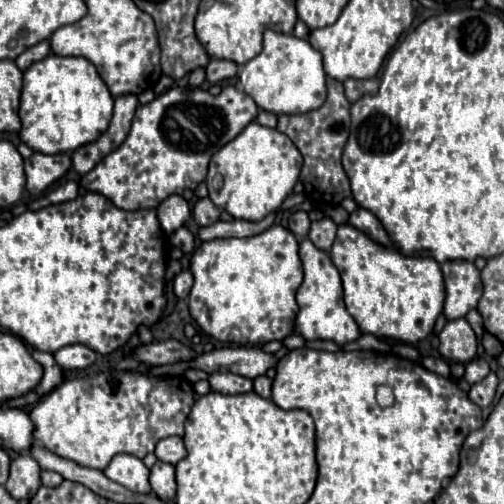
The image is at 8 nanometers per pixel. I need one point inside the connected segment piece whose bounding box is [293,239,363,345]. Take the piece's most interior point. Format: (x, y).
(322, 315)

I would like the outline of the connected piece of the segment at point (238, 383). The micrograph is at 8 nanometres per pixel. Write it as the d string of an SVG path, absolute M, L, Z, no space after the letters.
M213 373L209 375L211 391L217 393L227 393L227 395L237 395L237 393L247 393L253 389L253 381L241 375L233 373Z

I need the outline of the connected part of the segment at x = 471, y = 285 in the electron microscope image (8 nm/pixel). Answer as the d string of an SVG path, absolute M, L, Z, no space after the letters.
M455 259L443 263L441 271L447 287L445 309L443 309L445 319L451 321L451 319L465 317L471 309L477 307L483 293L479 269L471 261Z

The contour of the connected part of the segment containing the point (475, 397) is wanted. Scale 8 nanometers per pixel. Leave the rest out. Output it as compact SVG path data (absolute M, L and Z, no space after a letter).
M489 373L489 377L485 377L485 381L481 381L477 385L471 385L467 395L475 405L487 407L495 397L495 389L497 389L497 375Z

